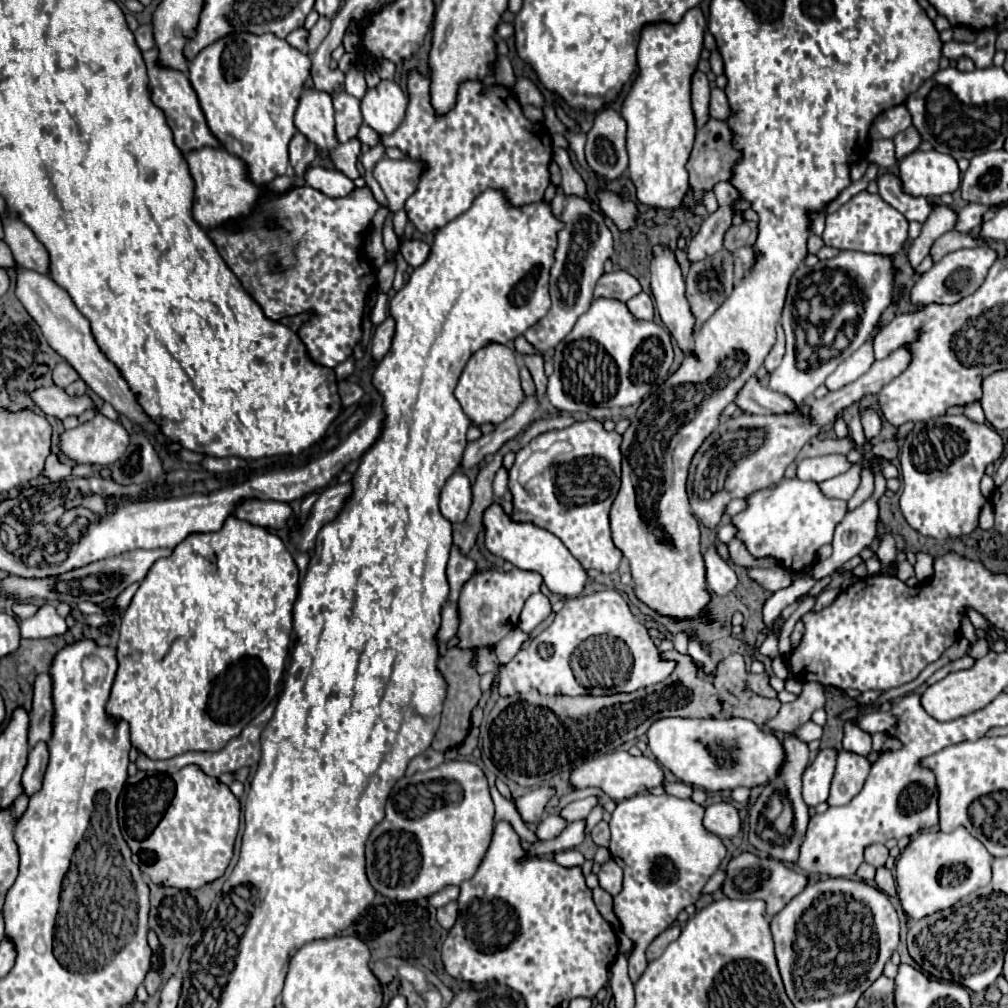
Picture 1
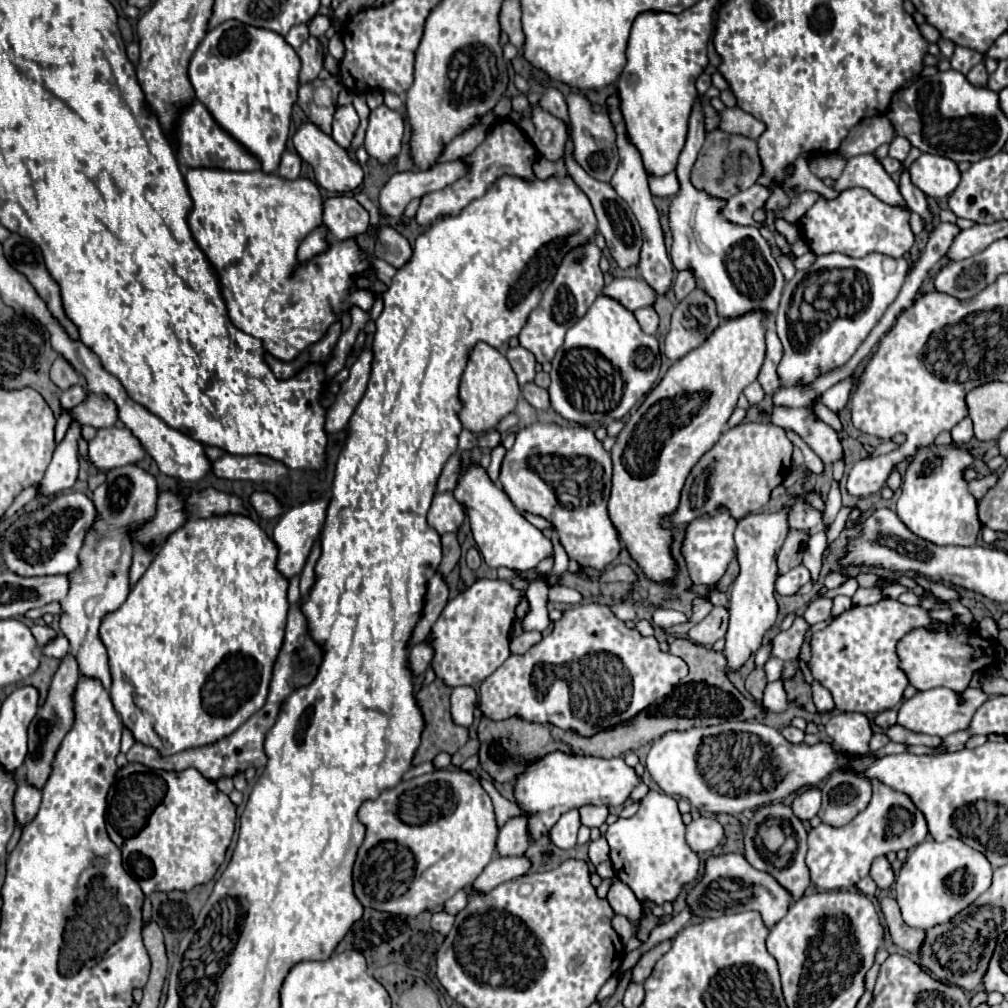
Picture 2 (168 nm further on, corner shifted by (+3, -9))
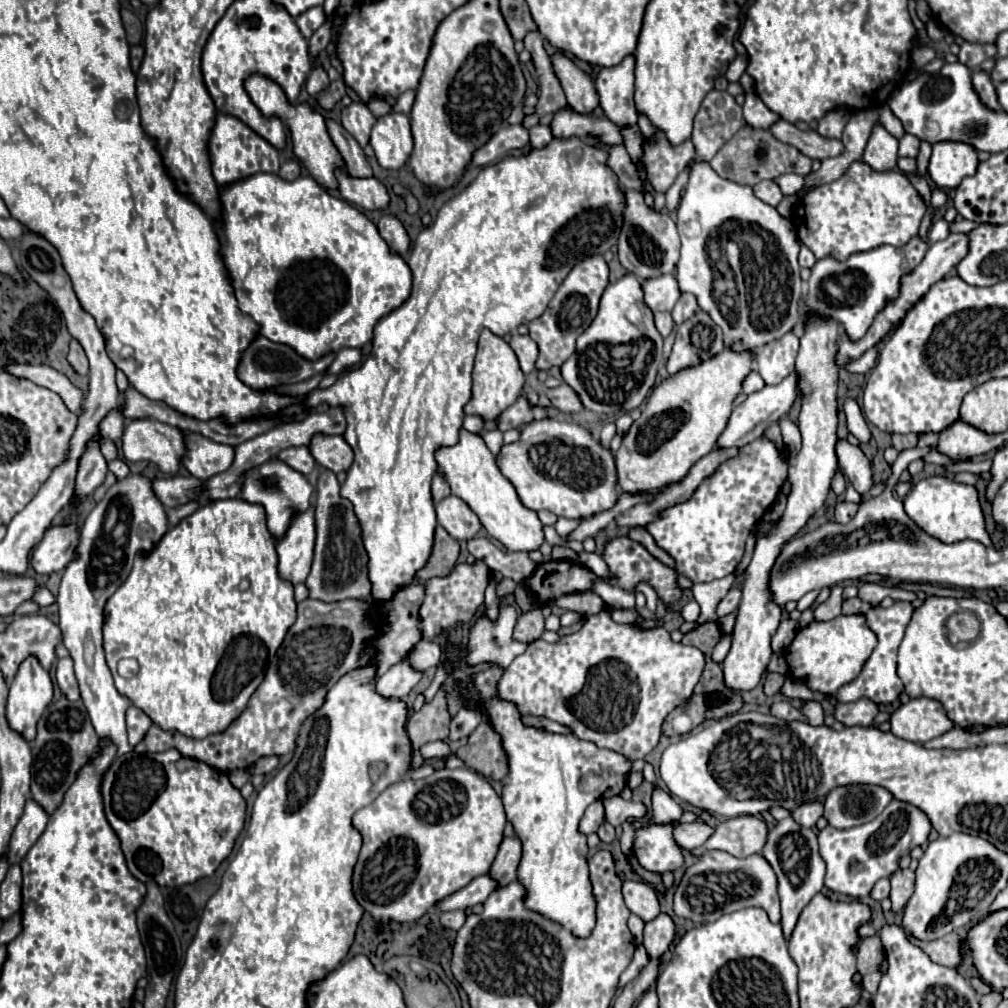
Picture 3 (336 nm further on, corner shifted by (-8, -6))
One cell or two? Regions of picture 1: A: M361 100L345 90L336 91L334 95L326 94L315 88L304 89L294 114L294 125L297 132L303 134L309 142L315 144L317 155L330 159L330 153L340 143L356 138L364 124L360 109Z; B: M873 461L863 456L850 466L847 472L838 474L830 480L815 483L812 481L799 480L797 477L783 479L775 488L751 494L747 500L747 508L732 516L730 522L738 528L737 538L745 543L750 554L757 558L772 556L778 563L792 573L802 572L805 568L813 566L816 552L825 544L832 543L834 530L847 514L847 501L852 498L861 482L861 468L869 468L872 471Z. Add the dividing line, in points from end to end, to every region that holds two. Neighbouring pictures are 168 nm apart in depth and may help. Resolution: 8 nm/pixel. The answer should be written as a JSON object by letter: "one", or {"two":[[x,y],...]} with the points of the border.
{"A":{"two":[[332,95],[334,129],[339,143]]},"B":{"two":[[818,483],[818,489],[827,497],[835,497],[846,501]]}}

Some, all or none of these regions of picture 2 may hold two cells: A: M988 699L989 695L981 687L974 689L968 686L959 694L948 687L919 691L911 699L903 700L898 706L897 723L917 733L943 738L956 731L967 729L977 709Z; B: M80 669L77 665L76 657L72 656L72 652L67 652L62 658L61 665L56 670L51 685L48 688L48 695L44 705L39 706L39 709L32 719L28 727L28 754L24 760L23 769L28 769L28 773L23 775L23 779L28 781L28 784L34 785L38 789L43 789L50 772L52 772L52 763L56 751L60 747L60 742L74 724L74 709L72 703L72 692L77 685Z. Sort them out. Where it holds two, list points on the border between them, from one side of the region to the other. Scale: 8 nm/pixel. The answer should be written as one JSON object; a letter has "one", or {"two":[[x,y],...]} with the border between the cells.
{"A":"one","B":"one"}

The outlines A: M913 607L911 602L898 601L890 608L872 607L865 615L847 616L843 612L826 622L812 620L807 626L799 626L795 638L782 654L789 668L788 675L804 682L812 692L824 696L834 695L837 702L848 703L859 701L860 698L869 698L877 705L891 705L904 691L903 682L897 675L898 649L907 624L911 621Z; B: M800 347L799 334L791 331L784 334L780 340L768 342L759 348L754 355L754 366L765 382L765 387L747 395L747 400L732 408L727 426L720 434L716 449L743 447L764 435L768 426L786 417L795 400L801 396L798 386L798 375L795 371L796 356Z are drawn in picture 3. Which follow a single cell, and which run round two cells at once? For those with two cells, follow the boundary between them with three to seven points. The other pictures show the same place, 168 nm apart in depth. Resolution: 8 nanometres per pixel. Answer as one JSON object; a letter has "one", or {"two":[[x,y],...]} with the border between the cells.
{"A":{"two":[[864,615],[877,643],[859,673],[834,695]]},"B":{"two":[[794,371],[791,371],[778,383],[766,385]]}}

